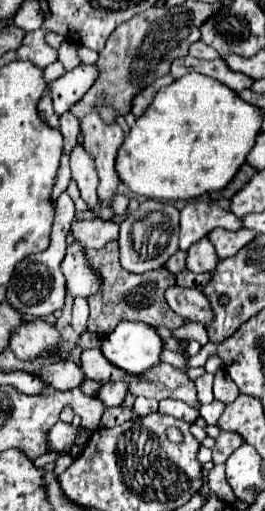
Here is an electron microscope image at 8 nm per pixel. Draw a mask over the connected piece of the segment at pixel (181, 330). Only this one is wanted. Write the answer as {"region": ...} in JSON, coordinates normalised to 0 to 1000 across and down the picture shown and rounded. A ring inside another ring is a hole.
{"region":[[[702,632],[702,636],[672,640],[672,644],[657,644],[649,656],[657,656],[664,663],[709,663],[709,667],[740,663],[755,675],[777,675],[777,671],[785,671],[777,644],[770,644],[770,636],[755,636],[755,632]]]}

